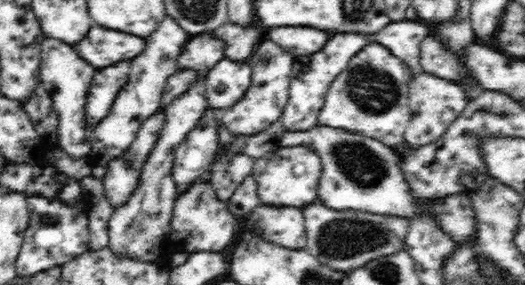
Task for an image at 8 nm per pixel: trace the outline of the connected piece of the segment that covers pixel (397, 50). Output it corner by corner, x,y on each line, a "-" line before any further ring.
423,19
391,21
380,32
374,33
372,41
384,45
395,57
400,58
417,76
423,74
420,48
424,39
429,36
429,23

